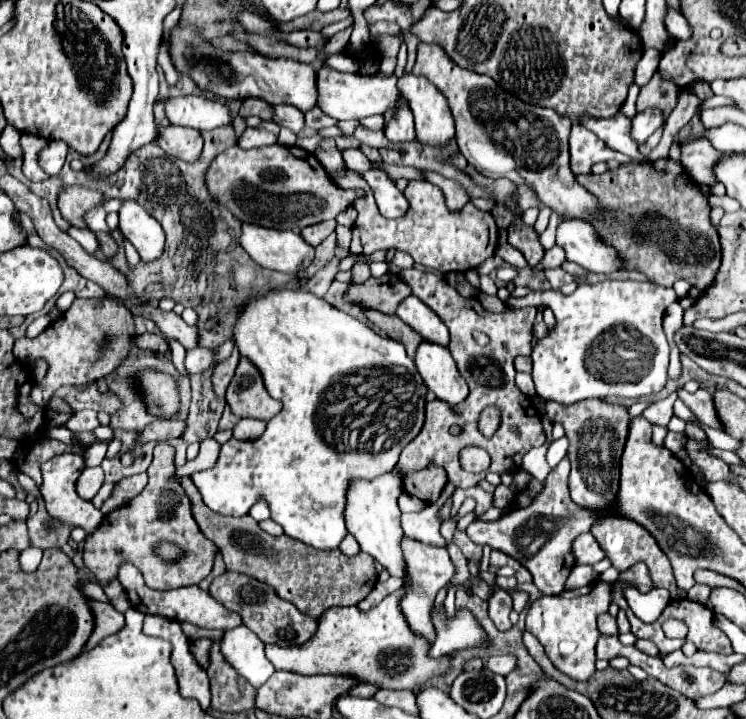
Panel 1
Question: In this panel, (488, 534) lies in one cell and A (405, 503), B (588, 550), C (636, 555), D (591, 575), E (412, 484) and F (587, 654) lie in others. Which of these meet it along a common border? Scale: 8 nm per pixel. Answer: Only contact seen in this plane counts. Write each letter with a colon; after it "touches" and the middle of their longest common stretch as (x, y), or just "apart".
A: apart
B: touches (573, 542)
C: touches (595, 522)
D: touches (568, 577)
E: apart
F: touches (553, 594)

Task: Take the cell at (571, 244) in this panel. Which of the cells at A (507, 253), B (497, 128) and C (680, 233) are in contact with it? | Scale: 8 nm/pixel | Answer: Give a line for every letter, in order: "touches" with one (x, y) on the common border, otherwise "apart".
A: apart
B: touches (575, 216)
C: touches (607, 243)

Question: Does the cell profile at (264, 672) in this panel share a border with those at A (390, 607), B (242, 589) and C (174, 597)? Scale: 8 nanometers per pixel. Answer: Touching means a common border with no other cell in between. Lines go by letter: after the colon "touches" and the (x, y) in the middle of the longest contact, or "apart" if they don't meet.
A: touches (267, 657)
B: touches (254, 632)
C: touches (233, 627)

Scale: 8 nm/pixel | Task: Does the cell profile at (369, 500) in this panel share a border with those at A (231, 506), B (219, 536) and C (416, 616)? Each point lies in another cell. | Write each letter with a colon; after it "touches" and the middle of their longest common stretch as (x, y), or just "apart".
A: touches (346, 491)
B: touches (369, 554)
C: touches (402, 558)

